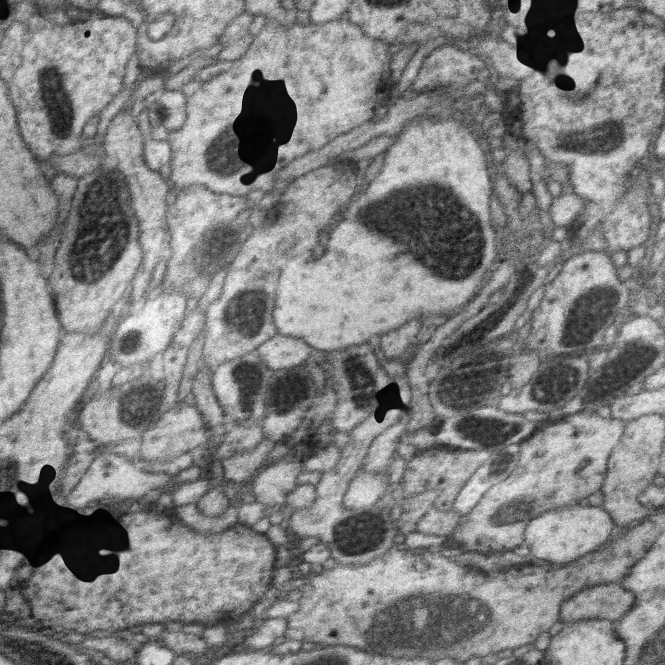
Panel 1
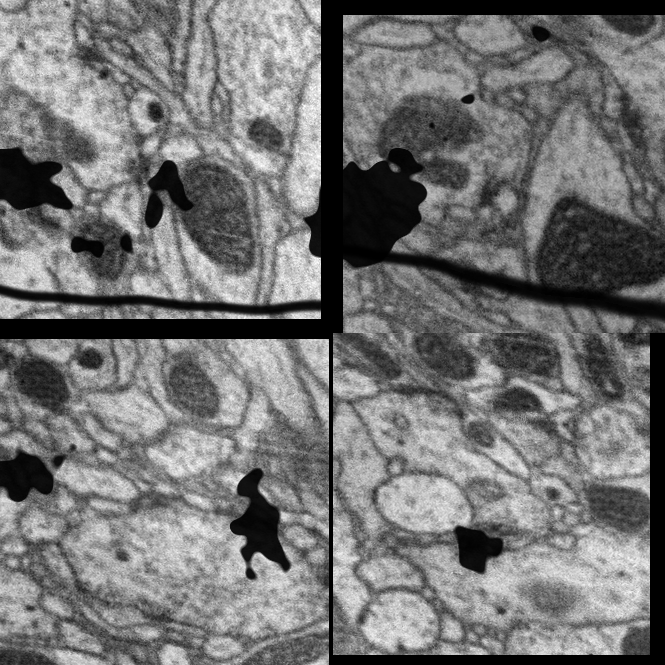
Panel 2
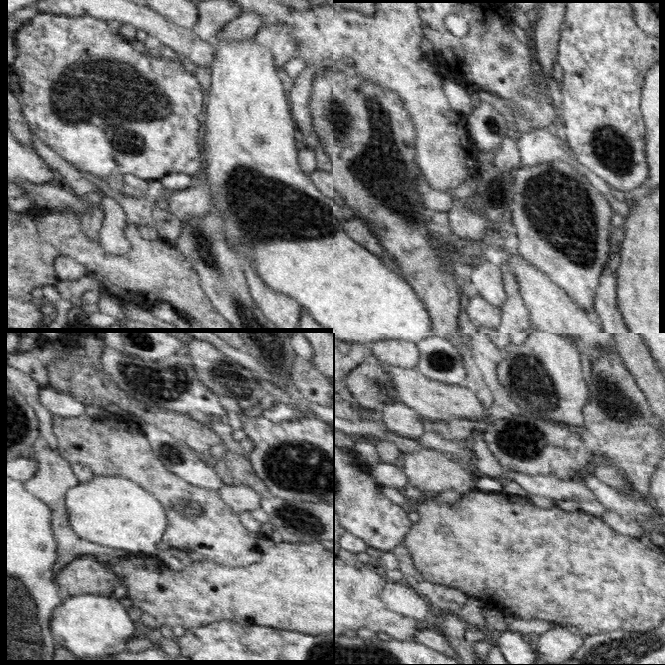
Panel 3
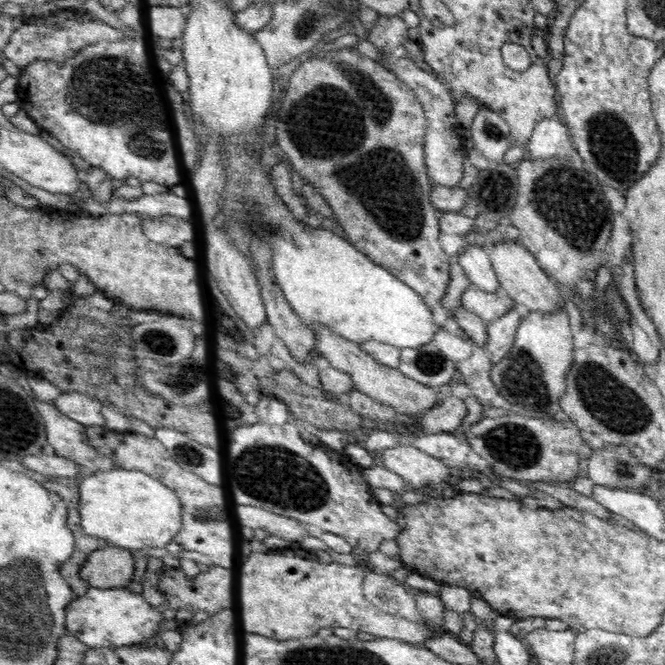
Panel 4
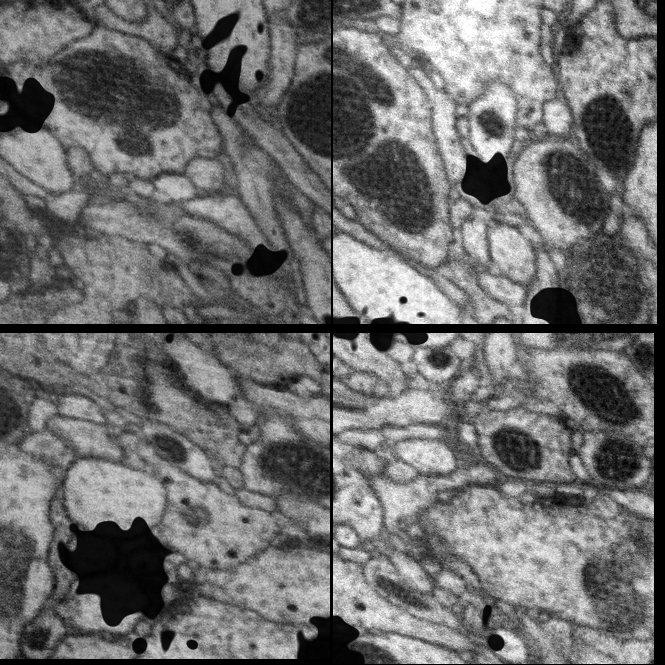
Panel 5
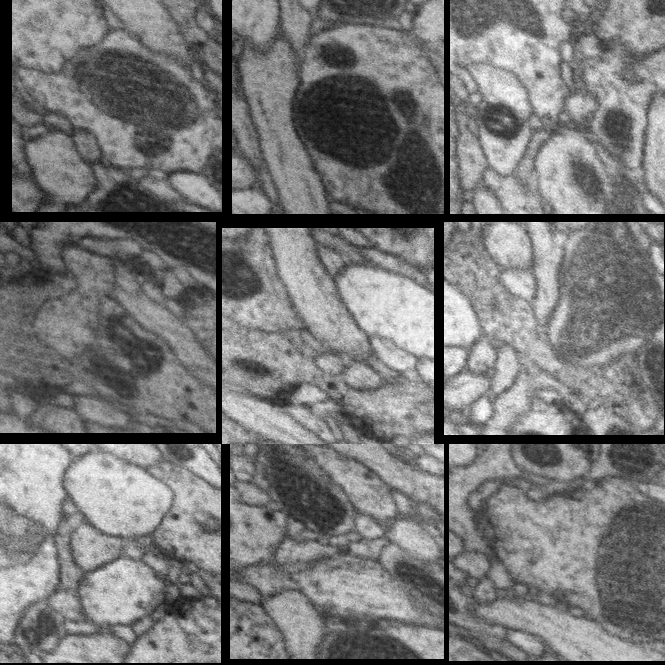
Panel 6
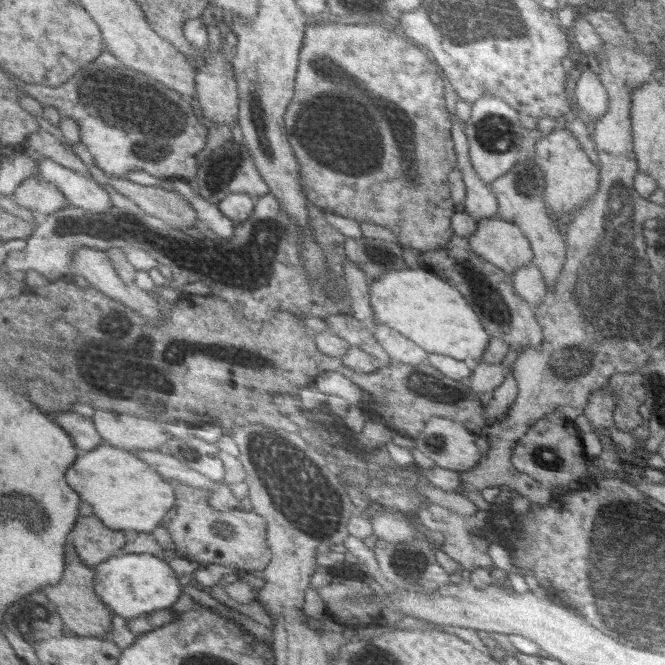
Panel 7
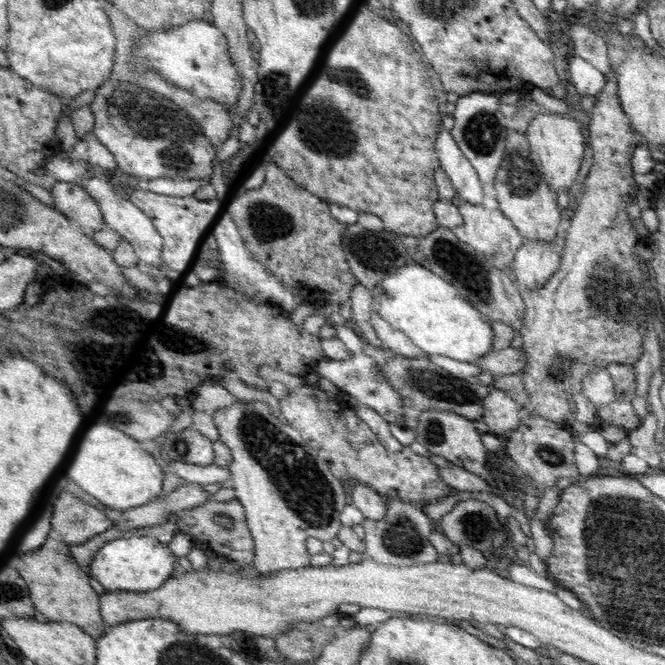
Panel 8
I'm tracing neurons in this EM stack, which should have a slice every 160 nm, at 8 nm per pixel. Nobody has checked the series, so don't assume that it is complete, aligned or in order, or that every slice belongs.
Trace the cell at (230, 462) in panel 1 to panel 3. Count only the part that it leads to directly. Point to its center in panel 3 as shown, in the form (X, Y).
(401, 420)

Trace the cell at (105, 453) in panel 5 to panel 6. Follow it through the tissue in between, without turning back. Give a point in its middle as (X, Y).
(138, 451)

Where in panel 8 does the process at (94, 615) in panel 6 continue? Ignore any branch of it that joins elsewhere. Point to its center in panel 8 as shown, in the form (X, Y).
(139, 563)

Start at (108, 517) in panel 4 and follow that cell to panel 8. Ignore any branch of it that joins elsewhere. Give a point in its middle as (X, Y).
(103, 461)

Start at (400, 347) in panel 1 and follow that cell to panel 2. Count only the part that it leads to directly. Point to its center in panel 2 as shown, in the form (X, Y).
(620, 324)

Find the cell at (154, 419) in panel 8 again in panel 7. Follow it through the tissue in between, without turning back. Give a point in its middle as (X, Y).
(125, 431)

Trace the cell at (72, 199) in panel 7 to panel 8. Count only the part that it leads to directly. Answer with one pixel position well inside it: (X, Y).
(130, 222)

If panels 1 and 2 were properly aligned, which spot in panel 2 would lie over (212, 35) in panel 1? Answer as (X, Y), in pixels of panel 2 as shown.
(106, 30)

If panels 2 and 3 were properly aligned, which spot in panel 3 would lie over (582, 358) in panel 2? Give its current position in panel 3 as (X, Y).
(269, 383)

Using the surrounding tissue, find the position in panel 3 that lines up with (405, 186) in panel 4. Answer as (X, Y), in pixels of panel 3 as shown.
(411, 186)

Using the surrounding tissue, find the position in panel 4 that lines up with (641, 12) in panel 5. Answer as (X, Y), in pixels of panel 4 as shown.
(643, 22)

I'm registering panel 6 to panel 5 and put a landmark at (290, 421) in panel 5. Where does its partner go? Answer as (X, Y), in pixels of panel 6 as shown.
(283, 434)

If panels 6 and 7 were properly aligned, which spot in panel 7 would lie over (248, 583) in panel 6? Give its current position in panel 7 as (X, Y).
(240, 589)

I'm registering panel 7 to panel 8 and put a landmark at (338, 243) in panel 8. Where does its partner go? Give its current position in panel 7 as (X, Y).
(351, 252)

